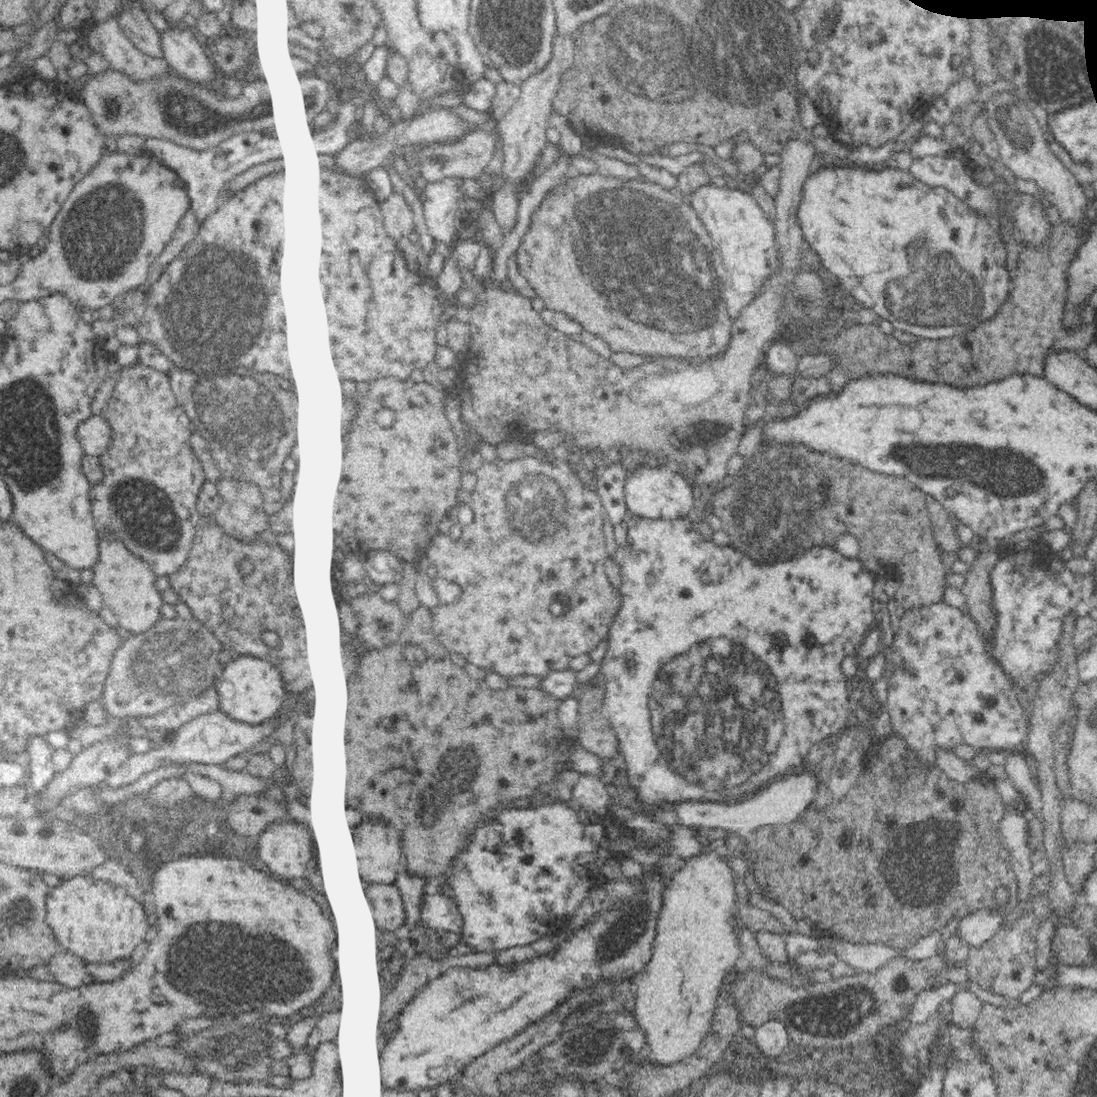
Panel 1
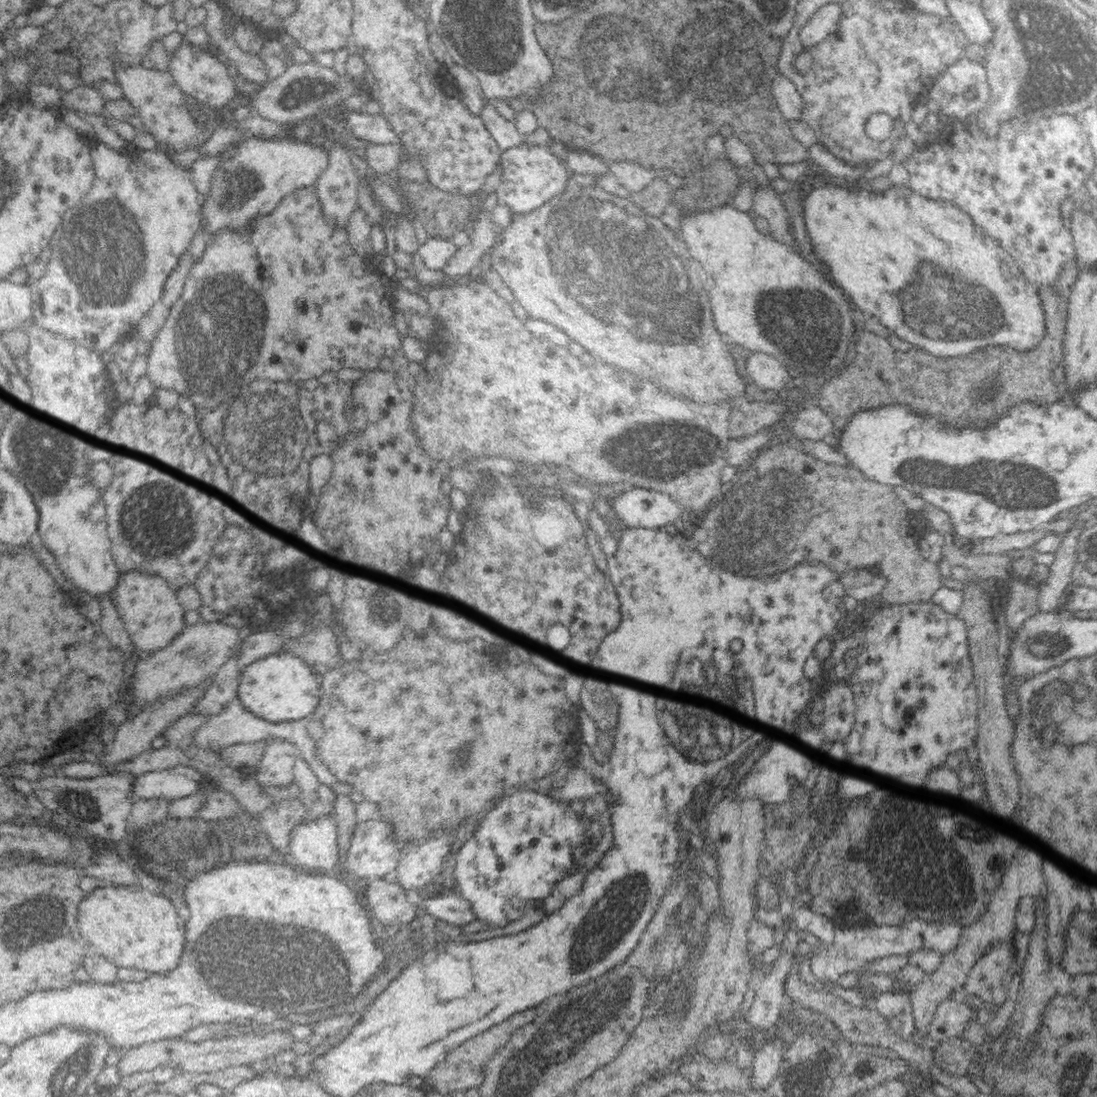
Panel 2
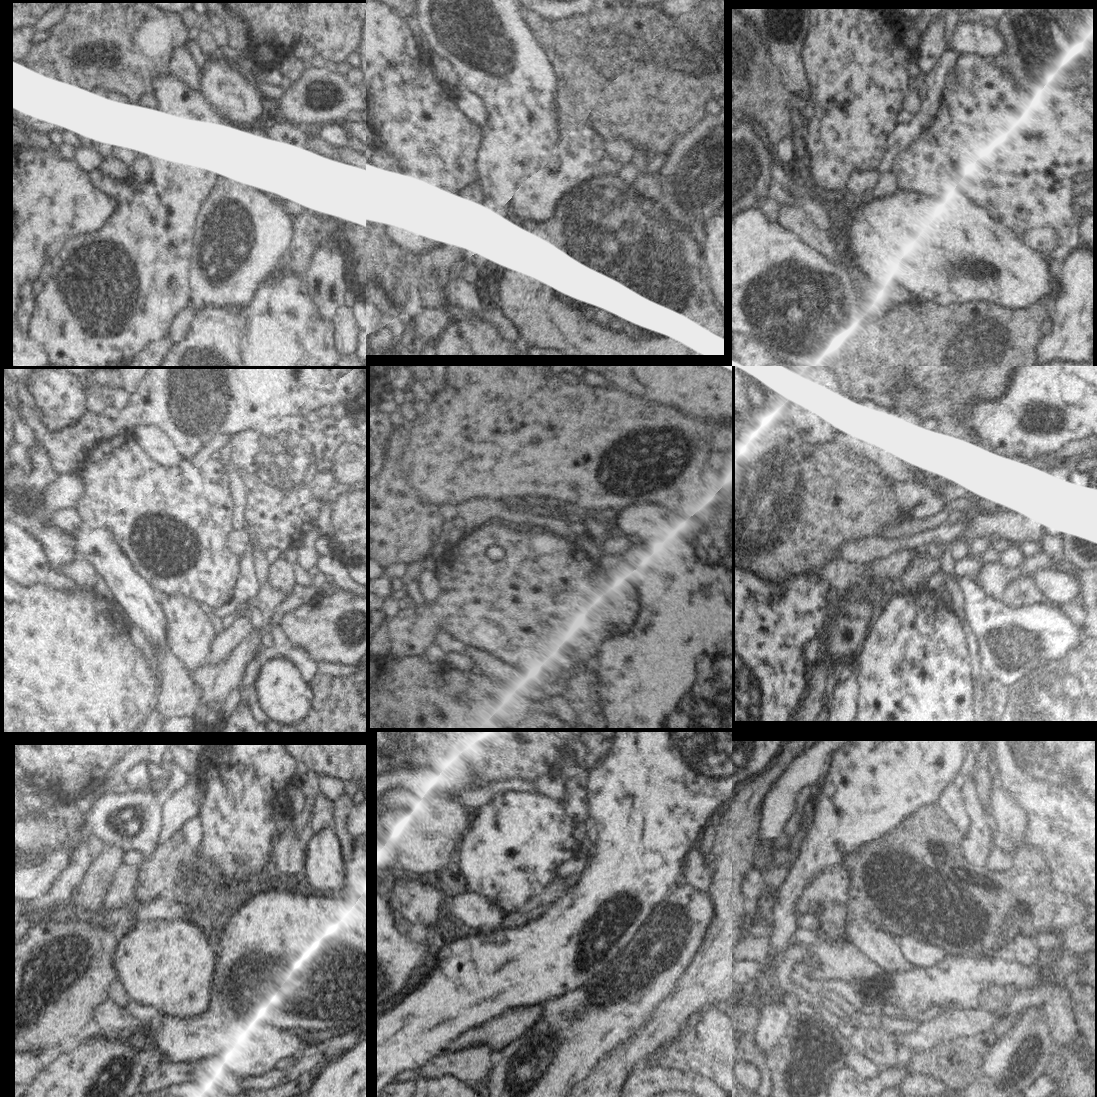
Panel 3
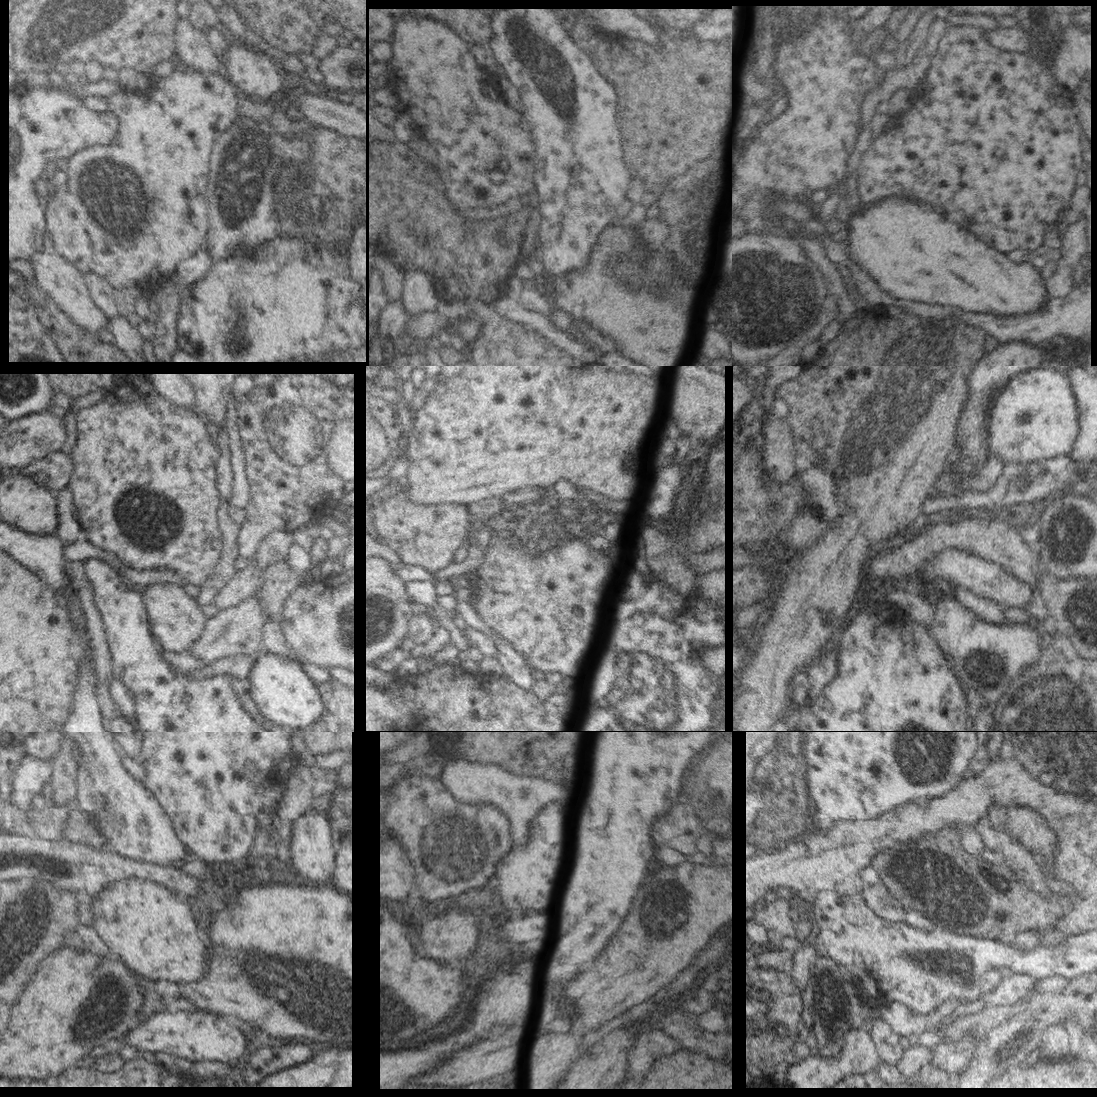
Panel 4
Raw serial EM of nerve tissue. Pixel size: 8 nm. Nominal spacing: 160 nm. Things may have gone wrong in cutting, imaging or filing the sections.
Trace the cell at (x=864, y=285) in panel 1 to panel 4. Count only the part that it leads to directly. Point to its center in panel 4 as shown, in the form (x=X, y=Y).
(x=923, y=260)

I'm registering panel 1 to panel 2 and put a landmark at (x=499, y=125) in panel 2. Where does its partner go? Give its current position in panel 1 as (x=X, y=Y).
(x=530, y=125)

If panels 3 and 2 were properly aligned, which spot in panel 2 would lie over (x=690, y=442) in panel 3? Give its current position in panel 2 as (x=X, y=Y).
(x=699, y=441)

